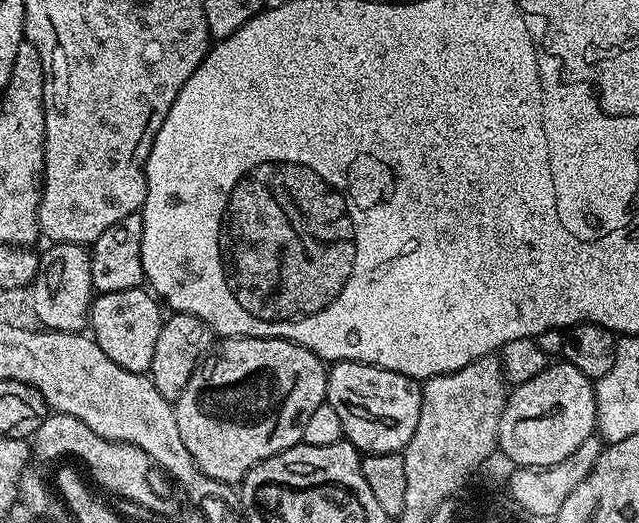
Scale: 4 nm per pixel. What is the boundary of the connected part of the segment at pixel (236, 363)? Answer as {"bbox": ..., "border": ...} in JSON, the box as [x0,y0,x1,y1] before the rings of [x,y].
{"bbox":[173,336,328,486],"border":[[[228,336],[221,343],[209,353],[208,361],[210,360],[210,364],[203,363],[201,367],[194,371],[188,386],[184,390],[184,394],[180,394],[180,398],[173,407],[176,423],[180,428],[180,435],[188,448],[188,453],[192,454],[192,458],[195,460],[195,464],[200,472],[203,472],[208,478],[216,478],[223,486],[230,486],[230,484],[238,486],[241,485],[244,477],[257,464],[302,443],[304,425],[308,423],[309,416],[316,411],[316,406],[323,404],[326,399],[328,368],[323,361],[319,360],[316,353],[308,351],[307,348],[299,344],[293,344],[291,340],[277,340],[267,336]]]}

